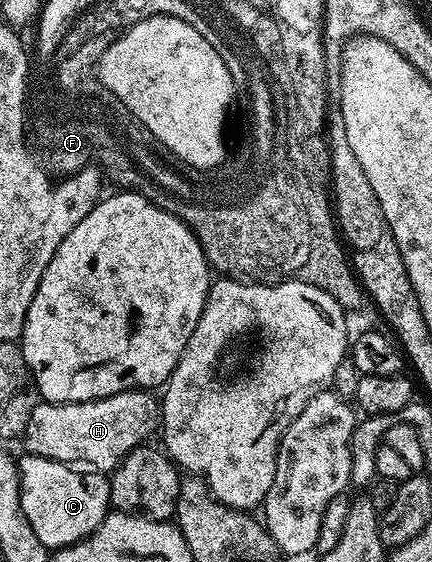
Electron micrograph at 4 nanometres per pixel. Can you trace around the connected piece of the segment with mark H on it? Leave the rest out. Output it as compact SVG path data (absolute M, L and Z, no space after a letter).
M150 390L122 391L108 399L88 403L48 403L40 401L29 417L21 443L32 455L40 455L68 465L93 465L100 473L110 473L135 447L142 447L161 423L161 403Z

